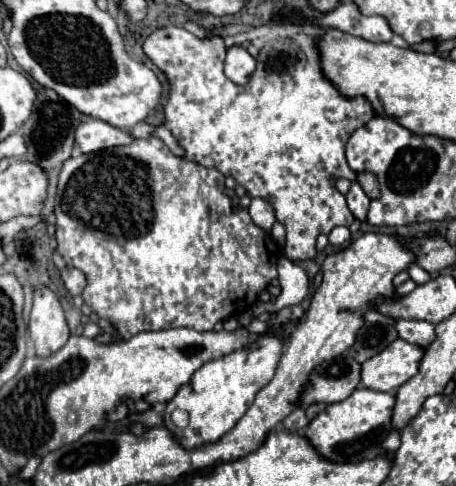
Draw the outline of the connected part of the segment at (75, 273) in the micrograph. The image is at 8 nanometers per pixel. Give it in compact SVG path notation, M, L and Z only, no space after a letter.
M66 267L60 271L62 275L62 281L66 285L66 289L70 291L70 295L78 295L82 293L84 285L86 285L86 277L84 273L80 273L80 269L74 269L74 267Z

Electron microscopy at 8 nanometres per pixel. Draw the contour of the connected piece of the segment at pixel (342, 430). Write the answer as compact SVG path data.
M358 387L348 399L328 405L314 421L310 421L306 437L314 449L334 463L354 463L372 459L382 453L382 443L392 429L392 409L396 403L394 393L382 393Z

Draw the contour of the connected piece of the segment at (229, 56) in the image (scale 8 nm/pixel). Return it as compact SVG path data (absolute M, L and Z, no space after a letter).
M234 45L228 49L226 53L226 61L224 61L224 71L226 77L238 85L244 85L250 75L256 69L256 59L246 51L246 47L242 45Z

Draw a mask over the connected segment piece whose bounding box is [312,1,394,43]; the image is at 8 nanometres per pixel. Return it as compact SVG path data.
M352 1L340 3L334 11L326 13L324 17L320 17L312 23L320 25L320 27L334 27L334 29L350 33L354 37L362 37L366 41L372 41L372 43L386 43L394 35L384 17L380 17L380 15L366 17L360 13L358 5Z

